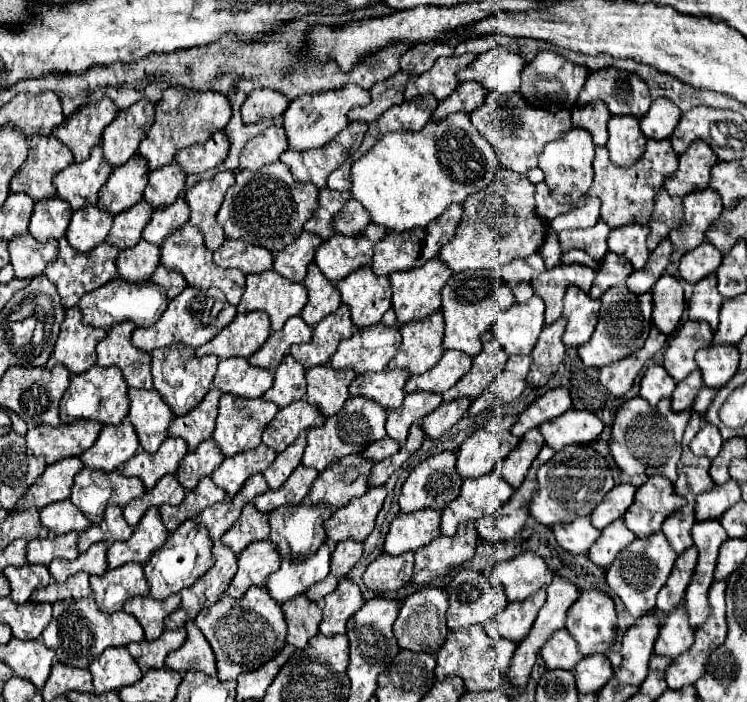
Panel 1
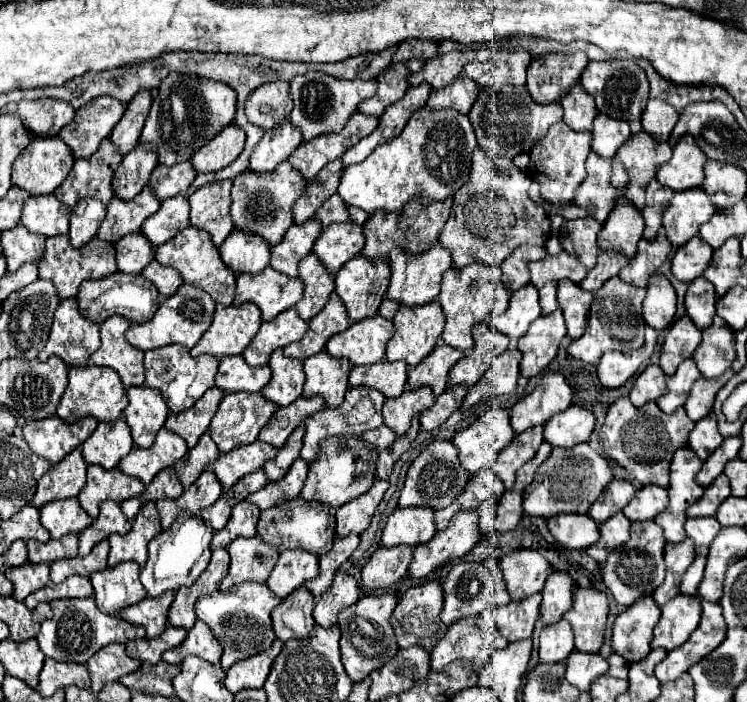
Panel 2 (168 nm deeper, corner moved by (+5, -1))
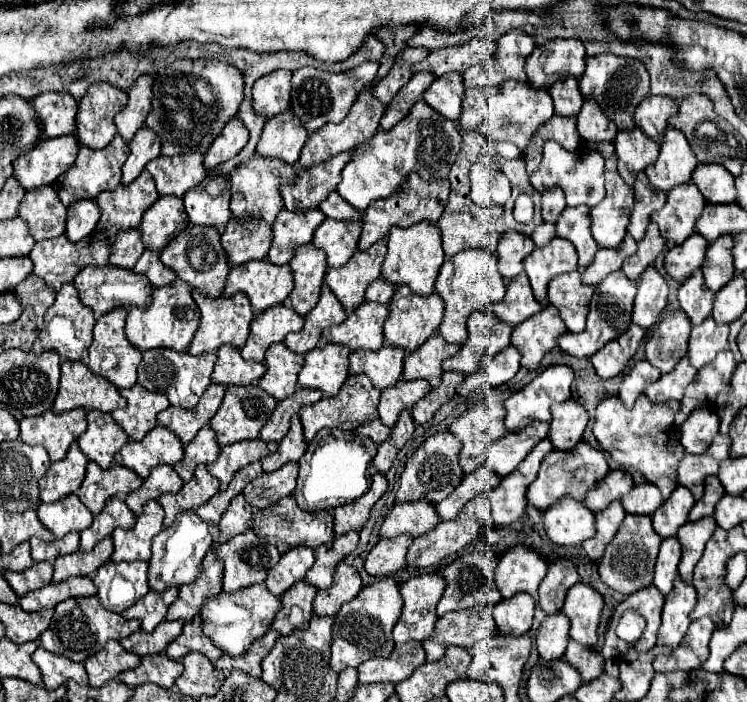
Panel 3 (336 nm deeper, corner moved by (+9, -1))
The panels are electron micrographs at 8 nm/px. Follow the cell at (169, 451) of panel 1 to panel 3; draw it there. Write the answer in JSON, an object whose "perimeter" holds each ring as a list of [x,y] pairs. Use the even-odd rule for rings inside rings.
{"perimeter":[[[157,425],[139,443],[127,441],[127,445],[115,455],[115,463],[133,469],[141,479],[147,479],[149,471],[161,463],[175,465],[183,457],[183,443],[175,433]]]}

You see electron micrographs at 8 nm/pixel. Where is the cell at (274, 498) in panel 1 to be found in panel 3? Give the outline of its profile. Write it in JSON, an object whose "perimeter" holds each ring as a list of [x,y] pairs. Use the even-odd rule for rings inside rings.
{"perimeter":[[[287,463],[277,471],[263,473],[261,477],[253,479],[245,489],[245,501],[255,509],[265,509],[283,497],[289,497],[295,491],[295,479],[297,479],[297,463]]]}

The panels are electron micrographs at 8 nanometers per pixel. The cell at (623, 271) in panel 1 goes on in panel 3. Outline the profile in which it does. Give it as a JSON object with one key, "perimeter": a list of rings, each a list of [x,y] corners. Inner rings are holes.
{"perimeter":[[[629,235],[619,245],[619,249],[599,249],[595,261],[583,271],[583,283],[599,285],[609,273],[621,269],[623,261],[633,255],[633,249],[637,249],[637,241],[633,241]]]}

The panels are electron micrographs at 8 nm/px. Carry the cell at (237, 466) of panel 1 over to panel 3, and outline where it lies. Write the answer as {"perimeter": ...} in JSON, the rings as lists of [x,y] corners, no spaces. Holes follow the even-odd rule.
{"perimeter":[[[253,439],[253,441],[243,441],[243,443],[233,443],[233,445],[225,445],[219,453],[219,459],[215,463],[209,463],[207,469],[213,477],[219,479],[221,483],[221,491],[227,489],[229,481],[233,479],[233,475],[245,467],[251,465],[253,461],[259,461],[261,457],[273,453],[277,449],[277,443],[265,443],[261,439]]]}

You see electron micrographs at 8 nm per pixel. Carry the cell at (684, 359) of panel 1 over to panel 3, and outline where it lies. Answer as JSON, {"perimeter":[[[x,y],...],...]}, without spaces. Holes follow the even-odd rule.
{"perimeter":[[[681,309],[665,311],[665,317],[661,317],[655,333],[659,335],[651,337],[645,345],[647,359],[661,373],[669,373],[679,363],[679,359],[687,355],[691,321]]]}

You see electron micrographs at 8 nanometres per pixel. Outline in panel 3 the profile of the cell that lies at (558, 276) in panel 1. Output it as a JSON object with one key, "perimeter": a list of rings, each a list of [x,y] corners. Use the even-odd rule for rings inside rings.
{"perimeter":[[[555,237],[545,247],[535,247],[535,251],[523,263],[525,273],[531,281],[533,295],[539,303],[547,301],[547,285],[553,277],[561,273],[573,273],[579,269],[577,251],[569,241]]]}

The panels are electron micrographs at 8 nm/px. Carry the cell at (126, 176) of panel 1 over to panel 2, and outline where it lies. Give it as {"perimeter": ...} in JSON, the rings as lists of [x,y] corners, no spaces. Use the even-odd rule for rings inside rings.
{"perimeter":[[[137,143],[131,153],[127,153],[113,177],[113,191],[119,199],[133,199],[149,181],[151,169],[157,165],[157,149],[149,143]]]}

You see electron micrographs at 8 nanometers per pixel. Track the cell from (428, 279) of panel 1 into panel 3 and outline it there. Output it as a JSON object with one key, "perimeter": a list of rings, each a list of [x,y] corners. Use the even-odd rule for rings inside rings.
{"perimeter":[[[427,221],[415,223],[411,227],[393,227],[389,237],[387,237],[387,257],[383,261],[383,273],[381,277],[399,287],[399,285],[407,285],[413,293],[417,295],[431,295],[433,293],[433,285],[435,279],[439,275],[439,267],[445,261],[443,249],[441,249],[441,233],[437,229],[437,225],[431,225]]]}

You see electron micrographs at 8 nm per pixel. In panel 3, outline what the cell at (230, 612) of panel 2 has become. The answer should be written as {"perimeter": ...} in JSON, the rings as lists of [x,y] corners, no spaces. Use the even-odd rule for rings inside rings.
{"perimeter":[[[265,583],[249,585],[235,593],[221,591],[219,595],[205,599],[201,607],[201,619],[203,619],[201,629],[213,641],[213,645],[219,647],[225,655],[237,657],[245,653],[255,639],[259,639],[269,631],[269,625],[279,607],[281,607],[279,597],[269,593],[269,589],[265,589]]]}

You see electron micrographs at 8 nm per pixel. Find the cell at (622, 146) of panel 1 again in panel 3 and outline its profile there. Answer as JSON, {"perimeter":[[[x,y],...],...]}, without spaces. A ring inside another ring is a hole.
{"perimeter":[[[587,99],[581,113],[577,115],[577,129],[581,137],[591,143],[611,143],[617,135],[617,125],[601,111],[593,99]]]}

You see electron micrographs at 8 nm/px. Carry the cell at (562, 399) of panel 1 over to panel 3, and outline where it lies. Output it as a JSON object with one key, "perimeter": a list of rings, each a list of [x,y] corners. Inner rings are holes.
{"perimeter":[[[549,365],[531,383],[527,383],[523,389],[519,389],[515,395],[511,395],[505,401],[507,429],[517,431],[533,421],[551,421],[551,405],[571,399],[571,383],[573,383],[573,371],[567,365]]]}

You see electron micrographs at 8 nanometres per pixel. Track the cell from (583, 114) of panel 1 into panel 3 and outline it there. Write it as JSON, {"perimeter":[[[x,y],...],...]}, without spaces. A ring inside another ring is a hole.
{"perimeter":[[[565,77],[549,89],[549,95],[555,103],[555,113],[563,117],[577,117],[581,111],[581,105],[585,103],[585,97],[579,91],[579,79],[577,77]]]}

